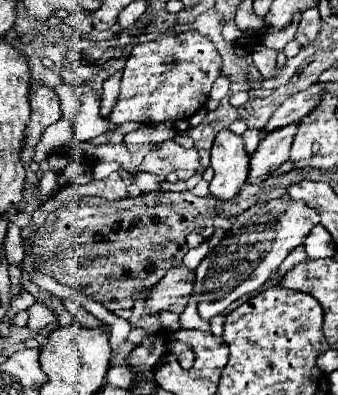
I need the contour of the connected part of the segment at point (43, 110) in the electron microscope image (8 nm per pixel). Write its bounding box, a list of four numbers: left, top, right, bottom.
[22,81,60,149]

